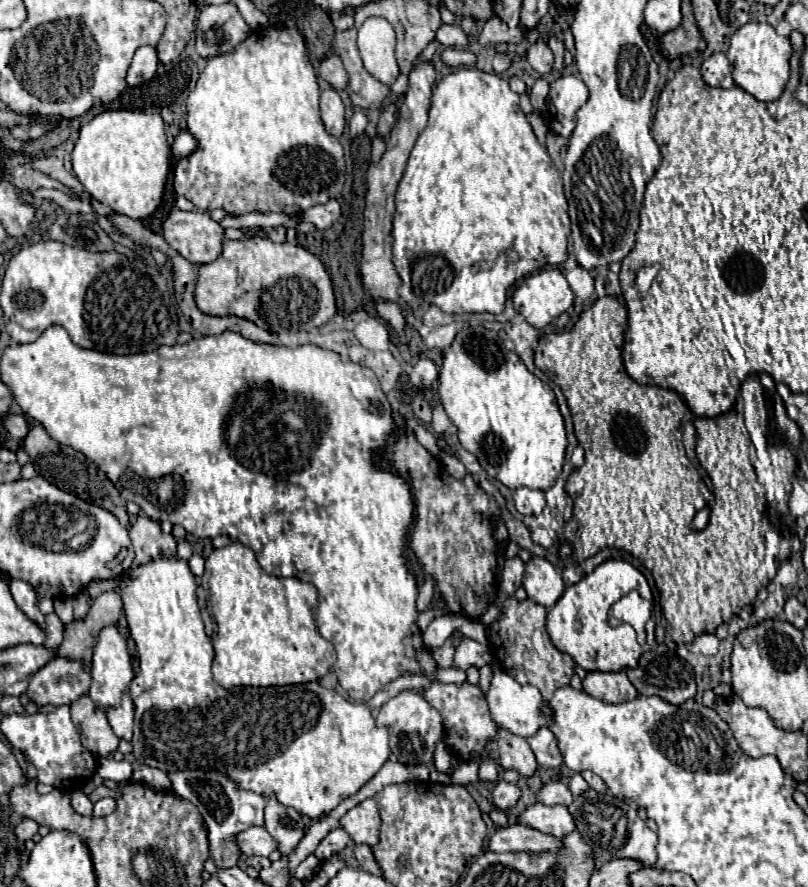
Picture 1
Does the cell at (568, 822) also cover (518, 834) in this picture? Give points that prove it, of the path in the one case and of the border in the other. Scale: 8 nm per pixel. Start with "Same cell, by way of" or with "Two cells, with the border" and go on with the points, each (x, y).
Two cells, with the border (515, 821), (521, 823), (522, 825), (530, 827), (530, 829), (537, 829), (538, 831), (540, 831), (540, 833), (552, 834), (553, 836), (561, 838)

